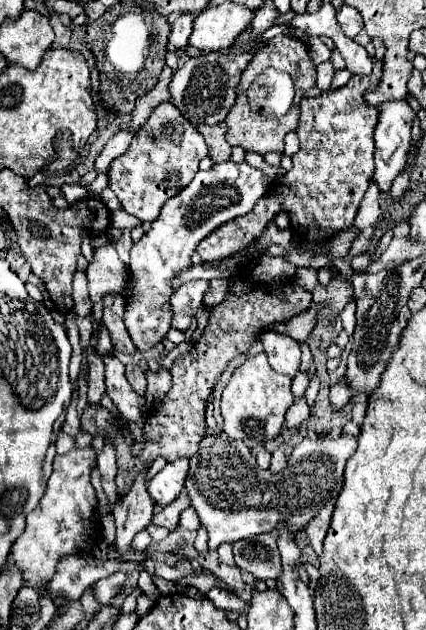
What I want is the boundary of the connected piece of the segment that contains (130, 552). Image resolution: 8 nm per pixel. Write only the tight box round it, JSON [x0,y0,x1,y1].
[112,469,154,563]

